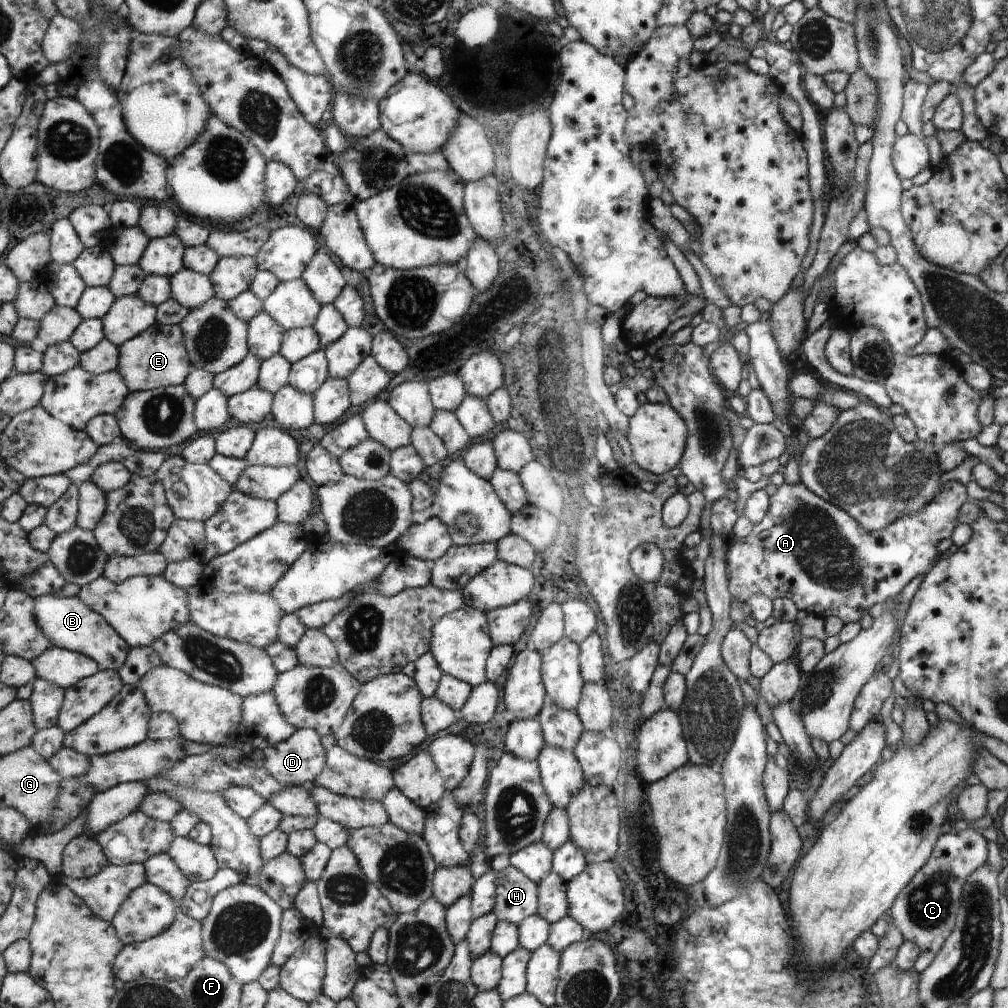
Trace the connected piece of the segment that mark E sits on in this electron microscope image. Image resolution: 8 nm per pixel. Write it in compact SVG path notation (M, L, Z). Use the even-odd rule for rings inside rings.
M157 322L149 331L121 346L121 363L117 370L126 377L132 392L151 391L156 387L185 385L194 370L186 348L186 333L180 325L172 326Z

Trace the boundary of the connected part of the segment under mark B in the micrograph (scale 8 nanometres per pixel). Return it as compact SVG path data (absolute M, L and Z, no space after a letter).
M48 595L36 599L36 616L38 624L46 632L46 636L52 640L56 647L67 648L74 652L86 654L94 657L101 664L101 670L119 670L129 662L130 655L133 652L133 645L129 643L110 624L110 621L102 616L102 613L96 612L86 604L82 598Z

